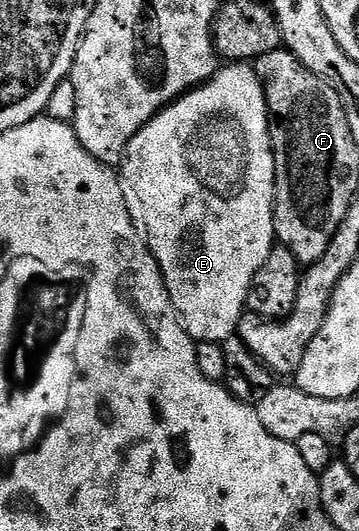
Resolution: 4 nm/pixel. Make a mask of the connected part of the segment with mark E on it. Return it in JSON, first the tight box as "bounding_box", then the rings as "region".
{"bounding_box":[122,65,277,344],"region":[[[224,65],[207,83],[199,86],[194,91],[189,91],[182,98],[171,103],[160,111],[147,125],[138,132],[128,143],[127,152],[122,160],[122,186],[124,200],[131,211],[133,220],[146,240],[146,246],[156,258],[168,295],[176,307],[176,314],[180,322],[188,330],[190,338],[197,344],[218,343],[223,344],[237,334],[240,319],[246,314],[250,285],[256,275],[264,267],[266,257],[270,257],[272,248],[277,242],[274,229],[274,209],[276,208],[276,162],[272,152],[272,132],[270,130],[270,116],[268,102],[264,96],[264,87],[255,70],[248,65]]]}

